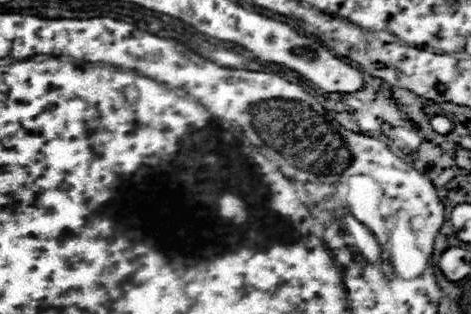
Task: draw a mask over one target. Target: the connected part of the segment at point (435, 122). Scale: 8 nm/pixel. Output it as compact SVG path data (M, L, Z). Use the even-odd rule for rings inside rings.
M434 116L434 118L432 118L432 128L434 128L438 134L448 134L448 132L452 132L454 124L452 124L446 116Z

